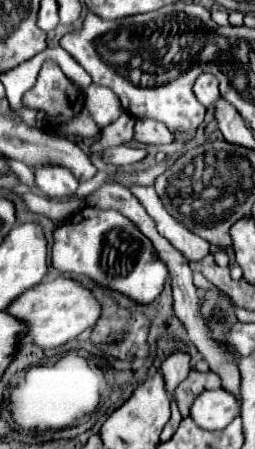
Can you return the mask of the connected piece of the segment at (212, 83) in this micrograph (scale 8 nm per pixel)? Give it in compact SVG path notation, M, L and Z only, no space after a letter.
M200 74L194 82L194 94L206 108L210 108L212 102L220 96L218 78L214 74Z

